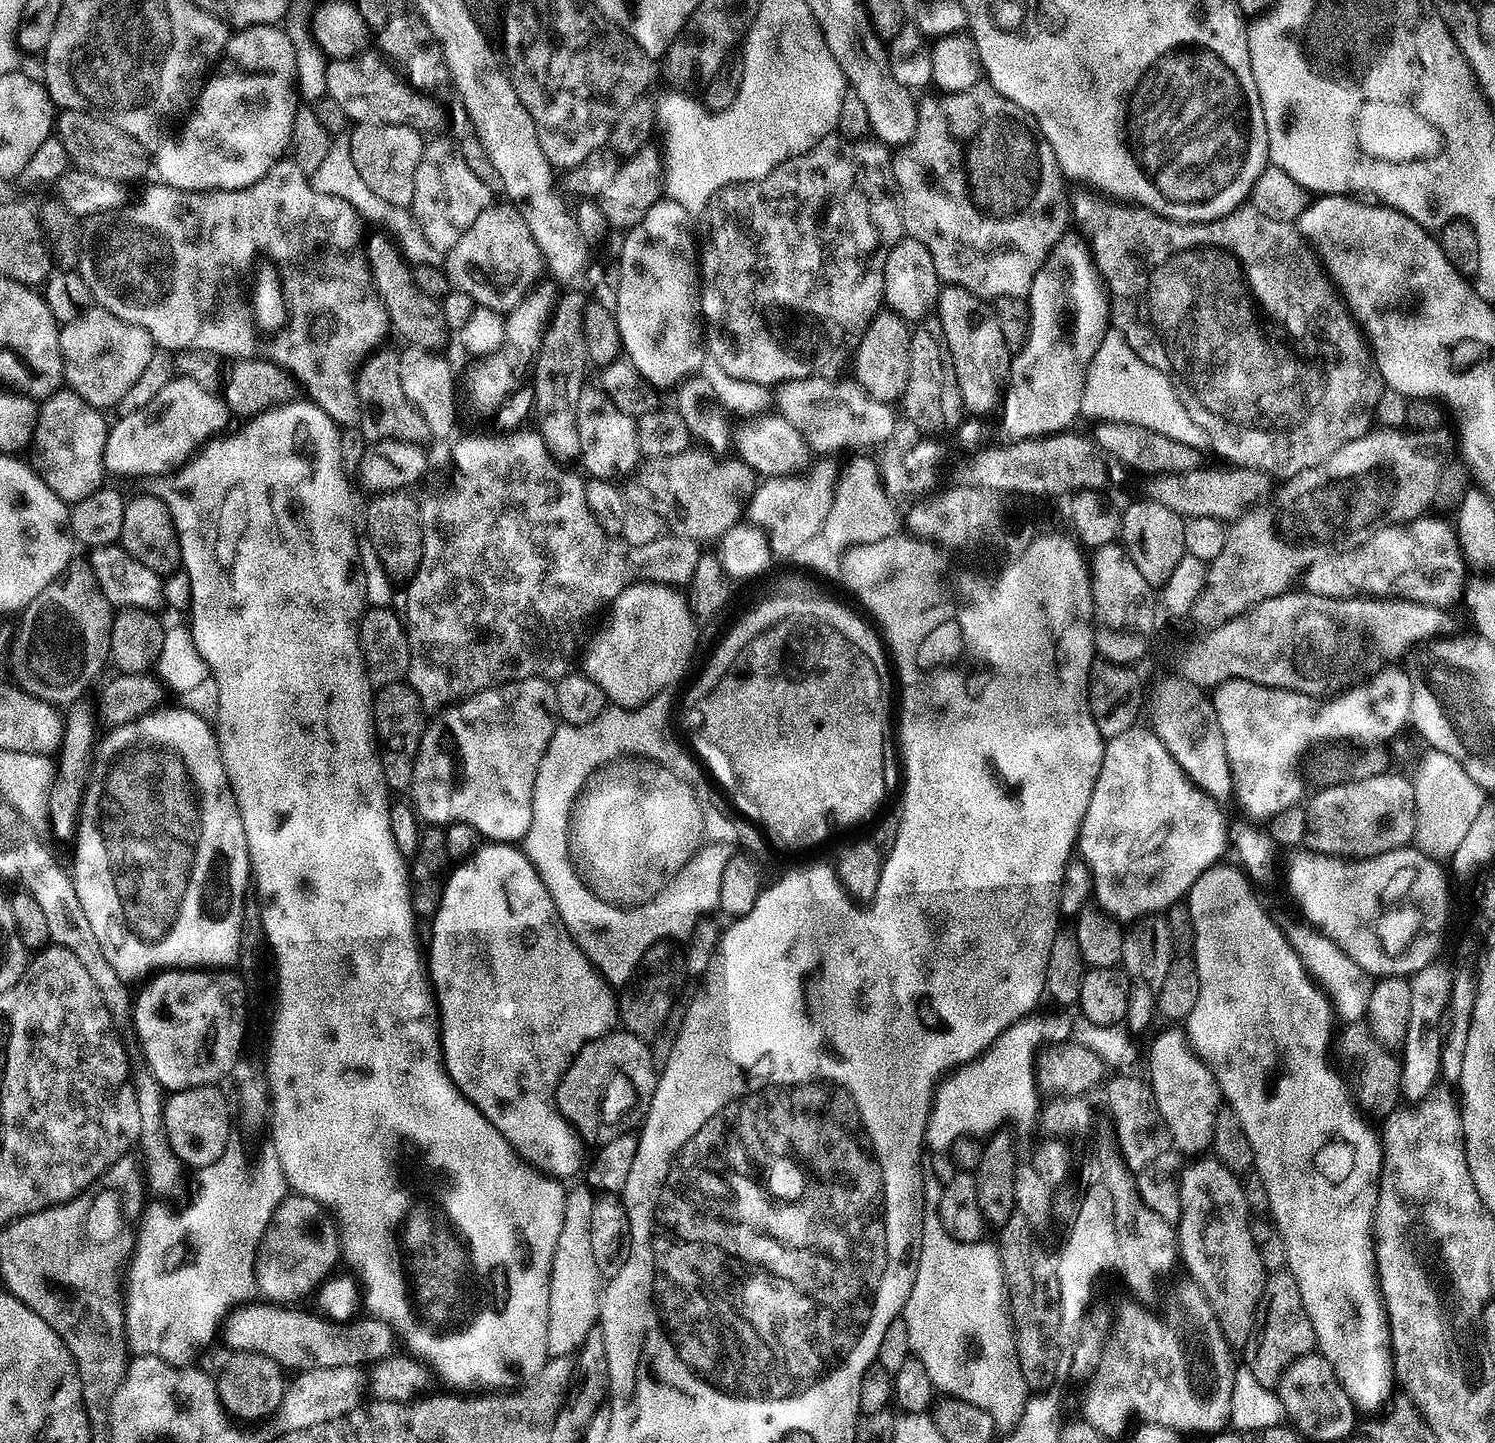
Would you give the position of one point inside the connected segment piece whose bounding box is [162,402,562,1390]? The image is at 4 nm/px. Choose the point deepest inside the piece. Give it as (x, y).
(451, 1233)

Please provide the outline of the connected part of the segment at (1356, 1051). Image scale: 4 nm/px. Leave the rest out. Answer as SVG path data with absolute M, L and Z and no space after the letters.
M1352 1022L1344 1026L1341 1032L1339 1029L1334 1040L1334 1056L1340 1059L1339 1067L1341 1069L1344 1067L1352 1075L1350 1092L1361 1113L1367 1114L1369 1117L1383 1118L1389 1116L1401 1103L1401 1061L1372 1037L1372 1031L1369 1030L1367 1023Z

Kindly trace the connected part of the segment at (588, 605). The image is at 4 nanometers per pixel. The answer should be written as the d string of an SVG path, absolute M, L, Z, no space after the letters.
M508 430L503 433L505 436L462 437L452 448L452 458L460 467L456 488L450 489L445 496L434 496L420 504L422 562L411 580L407 581L408 593L404 596L405 609L403 608L402 619L404 628L408 631L410 646L410 666L406 683L418 694L425 713L428 714L439 713L453 702L472 696L483 688L491 688L497 682L507 682L525 676L541 676L543 680L553 682L561 680L573 667L572 655L576 652L576 643L580 640L580 631L583 630L588 616L594 615L595 612L603 613L612 601L634 583L667 582L673 586L680 586L683 585L683 580L691 581L701 567L701 545L690 538L665 534L662 538L649 542L647 546L630 546L618 536L605 534L602 526L594 522L590 506L586 506L585 477L579 471L568 472L572 470L554 459L546 450L546 442L542 442L539 432L520 431Z

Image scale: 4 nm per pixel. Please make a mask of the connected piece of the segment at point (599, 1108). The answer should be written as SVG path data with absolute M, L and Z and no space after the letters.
M613 1030L578 1050L558 1082L554 1099L581 1141L599 1146L643 1125L657 1079L649 1041L627 1030Z

